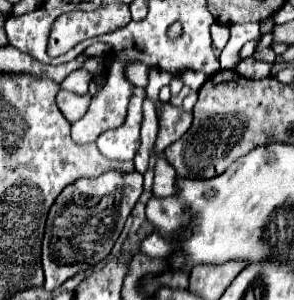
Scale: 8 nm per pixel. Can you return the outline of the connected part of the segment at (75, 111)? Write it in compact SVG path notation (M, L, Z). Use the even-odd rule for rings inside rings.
M59 91L57 95L57 105L61 109L61 113L65 115L65 119L69 123L75 123L77 119L81 119L89 107L89 95L75 95L75 93L69 93L69 91Z

